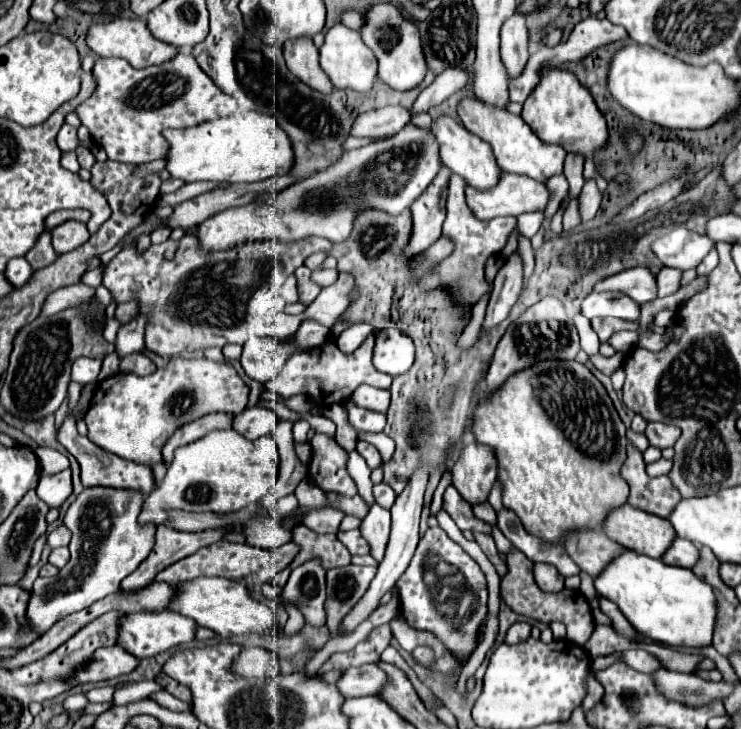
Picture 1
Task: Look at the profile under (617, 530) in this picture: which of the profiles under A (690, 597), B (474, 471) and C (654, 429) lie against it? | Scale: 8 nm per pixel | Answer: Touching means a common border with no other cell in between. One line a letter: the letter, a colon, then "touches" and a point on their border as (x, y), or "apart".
A: touches (642, 553)
B: apart
C: apart

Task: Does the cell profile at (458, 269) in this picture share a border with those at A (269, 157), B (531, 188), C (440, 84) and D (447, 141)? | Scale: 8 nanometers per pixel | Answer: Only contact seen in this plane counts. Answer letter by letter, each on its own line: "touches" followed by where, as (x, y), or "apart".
A: apart
B: touches (476, 215)
C: apart
D: touches (461, 177)

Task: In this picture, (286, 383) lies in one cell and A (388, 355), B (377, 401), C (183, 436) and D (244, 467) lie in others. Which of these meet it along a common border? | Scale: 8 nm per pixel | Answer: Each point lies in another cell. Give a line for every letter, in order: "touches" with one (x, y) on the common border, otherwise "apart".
A: touches (372, 361)
B: touches (369, 385)
C: apart
D: apart

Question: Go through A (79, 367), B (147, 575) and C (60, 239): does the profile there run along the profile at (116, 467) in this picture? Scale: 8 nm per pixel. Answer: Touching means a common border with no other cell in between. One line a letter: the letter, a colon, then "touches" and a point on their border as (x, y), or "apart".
A: touches (77, 382)
B: apart
C: apart

